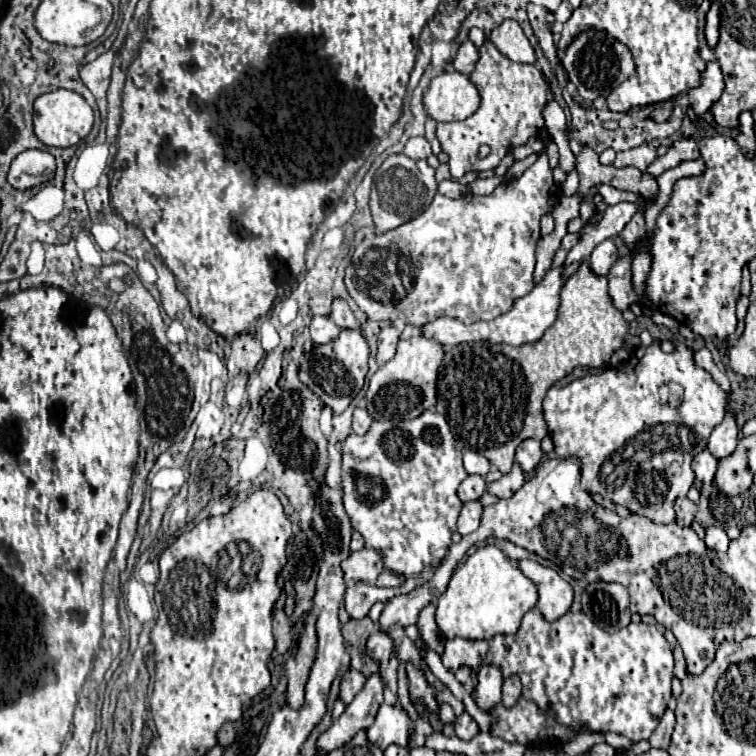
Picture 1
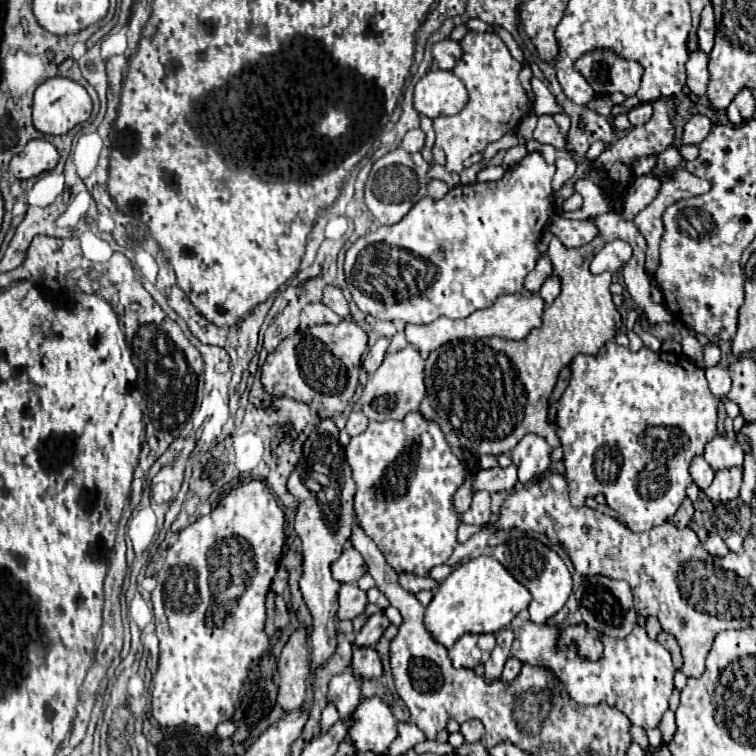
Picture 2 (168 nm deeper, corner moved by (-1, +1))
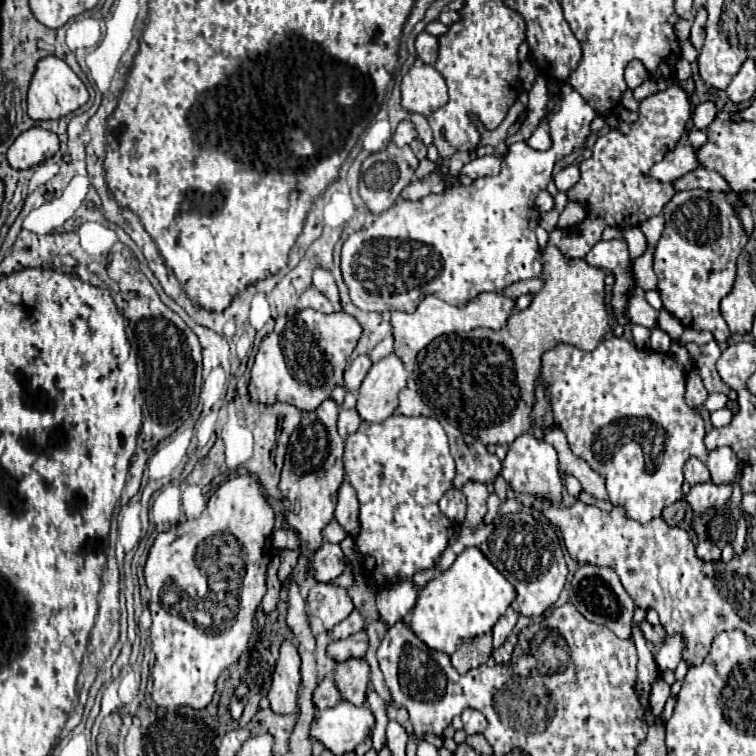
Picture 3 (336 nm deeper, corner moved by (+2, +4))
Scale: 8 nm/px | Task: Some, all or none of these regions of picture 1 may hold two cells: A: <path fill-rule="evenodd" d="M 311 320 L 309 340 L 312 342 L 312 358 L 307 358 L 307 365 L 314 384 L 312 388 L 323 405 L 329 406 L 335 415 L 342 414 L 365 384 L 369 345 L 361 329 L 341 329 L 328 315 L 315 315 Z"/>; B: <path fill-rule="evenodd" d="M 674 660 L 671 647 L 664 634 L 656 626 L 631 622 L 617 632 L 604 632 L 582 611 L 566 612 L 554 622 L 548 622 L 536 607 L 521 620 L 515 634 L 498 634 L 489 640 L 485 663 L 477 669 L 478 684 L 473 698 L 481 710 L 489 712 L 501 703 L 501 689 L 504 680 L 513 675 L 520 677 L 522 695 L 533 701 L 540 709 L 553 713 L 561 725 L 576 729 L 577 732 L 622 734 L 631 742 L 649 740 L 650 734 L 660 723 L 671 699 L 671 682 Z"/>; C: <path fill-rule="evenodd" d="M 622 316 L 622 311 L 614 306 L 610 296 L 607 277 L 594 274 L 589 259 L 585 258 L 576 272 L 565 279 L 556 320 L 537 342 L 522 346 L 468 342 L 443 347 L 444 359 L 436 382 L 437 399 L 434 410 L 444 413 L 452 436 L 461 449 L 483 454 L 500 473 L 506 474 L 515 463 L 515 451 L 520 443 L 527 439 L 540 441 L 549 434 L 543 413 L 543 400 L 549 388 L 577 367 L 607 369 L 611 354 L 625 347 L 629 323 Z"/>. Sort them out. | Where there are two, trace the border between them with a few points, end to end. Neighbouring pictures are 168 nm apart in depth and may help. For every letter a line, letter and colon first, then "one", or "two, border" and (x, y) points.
A: two, border (341, 329), (337, 336), (328, 343), (312, 344)
B: two, border (484, 664), (494, 664), (505, 678)
C: one

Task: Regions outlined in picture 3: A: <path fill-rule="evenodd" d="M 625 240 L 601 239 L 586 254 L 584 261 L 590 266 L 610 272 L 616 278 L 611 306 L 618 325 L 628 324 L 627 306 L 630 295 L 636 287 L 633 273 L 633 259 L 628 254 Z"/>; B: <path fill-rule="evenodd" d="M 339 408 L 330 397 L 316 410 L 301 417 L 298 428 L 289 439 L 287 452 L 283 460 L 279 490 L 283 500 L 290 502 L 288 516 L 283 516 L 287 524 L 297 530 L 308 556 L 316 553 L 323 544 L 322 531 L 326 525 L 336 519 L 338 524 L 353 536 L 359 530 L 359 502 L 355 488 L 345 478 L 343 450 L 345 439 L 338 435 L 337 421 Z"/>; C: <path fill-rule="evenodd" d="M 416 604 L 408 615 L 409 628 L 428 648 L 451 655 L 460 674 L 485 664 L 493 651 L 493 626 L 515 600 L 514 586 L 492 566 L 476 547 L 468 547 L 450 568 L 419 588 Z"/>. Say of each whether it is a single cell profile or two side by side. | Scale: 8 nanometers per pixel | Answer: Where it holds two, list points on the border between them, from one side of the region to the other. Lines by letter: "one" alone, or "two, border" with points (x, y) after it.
A: one
B: two, border (344, 477), (337, 488), (337, 500), (333, 512), (334, 518)
C: two, border (492, 631), (489, 630), (471, 640), (465, 640), (450, 654)

